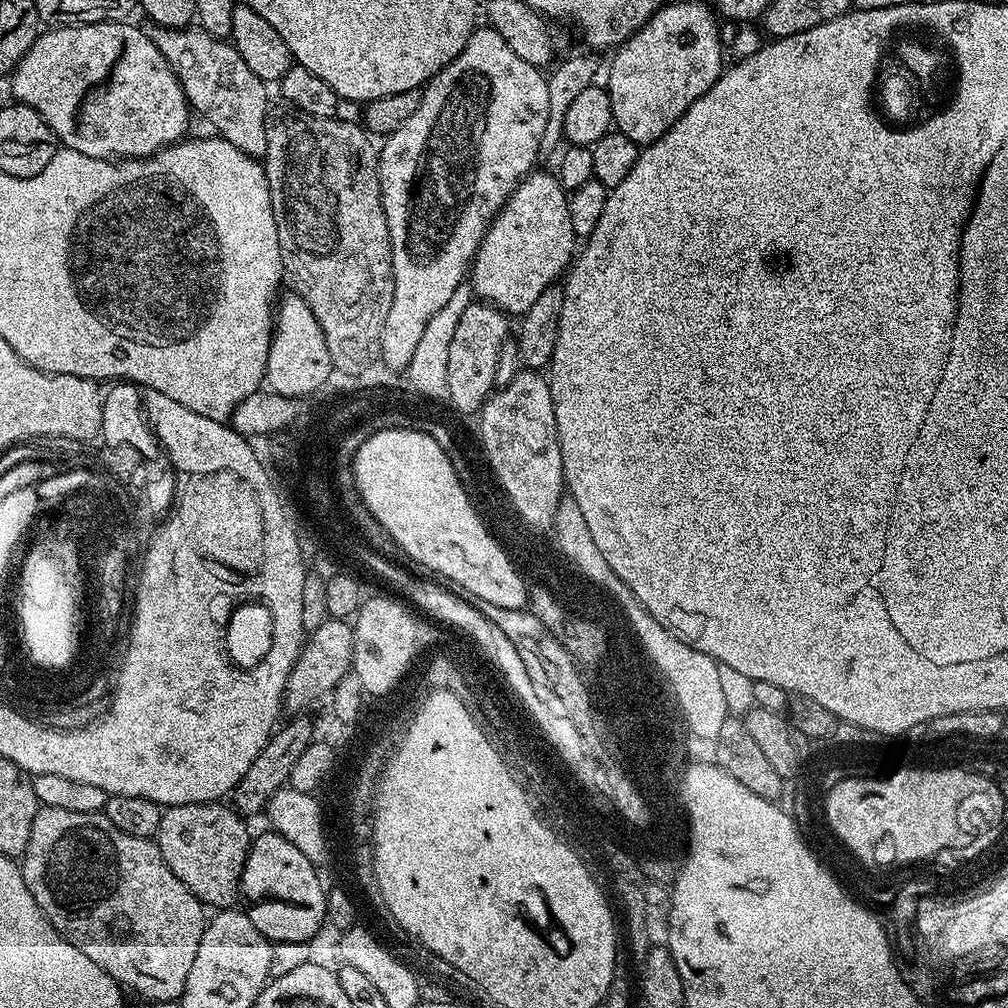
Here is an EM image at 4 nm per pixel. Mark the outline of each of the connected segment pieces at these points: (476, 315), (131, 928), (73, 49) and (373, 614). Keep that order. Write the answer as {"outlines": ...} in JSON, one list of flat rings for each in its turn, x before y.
{"outlines":[[[473,302,462,310,462,319,454,329,454,339,450,342,450,359,446,366,446,400,448,404,455,401,458,409,463,409,461,417,468,418,472,408,480,402,484,389,492,392,497,383,496,367,500,364,500,351,510,340,508,320,509,317,500,309,483,302]],[[40,806,37,807,34,814,34,826,30,826,30,842,26,842,26,850,19,861,19,866,22,878,26,882,26,890,30,890,30,894,34,894,34,902,38,902,38,906,42,906,42,914,46,914,46,918,54,926,54,930,58,930,58,934,62,934,62,938,66,938,66,942,78,946,78,950,82,950,82,954,86,954,86,958,90,958,90,962,102,966,102,970,106,970,106,974,110,974,110,978,117,980,125,989,133,988,138,995,145,996,148,1000,157,1000,160,1004,168,1004,171,1000,172,1003,179,1001,180,995,188,987,190,966,194,966,198,944,202,940,206,925,206,915,204,916,206,908,198,897,178,880,177,874,171,872,170,866,166,864,159,852,159,846,155,839,134,838,134,834,122,834,122,830,118,830,118,826,114,826,114,822,110,822,110,818,103,812,77,814,74,810,58,810,58,806,49,808]],[[109,22,106,24,77,24,75,26,52,26,41,31,37,40,30,50,21,58,20,63,12,69,10,79,12,79,12,92,19,103,30,106,42,114,42,118,50,126,52,133,56,135,57,141,63,147,70,150,78,150,78,154,86,154,95,160,143,160,146,156,152,156,160,152,163,148,168,148,171,144,179,144,181,140,189,135,188,116,190,109,188,99,182,90,179,78,174,74,170,62,162,58,162,50,154,46,154,42,149,38,147,31,142,27,135,28,132,22]],[[372,596,369,600,367,597,354,617,352,671,358,673,369,697,387,697,397,687,401,675,408,672,411,658,417,653,417,617,396,600,388,596]]]}

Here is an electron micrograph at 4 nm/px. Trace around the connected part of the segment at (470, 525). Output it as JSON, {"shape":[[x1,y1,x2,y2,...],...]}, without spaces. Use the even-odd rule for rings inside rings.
{"shape":[[412,426,382,429,360,445,351,468,355,472,355,486,360,492,360,499,369,508,370,514,390,532,409,561,425,564,430,571,445,576,448,582,470,590,470,594,478,594,478,598,486,598,486,602,494,602,494,606,521,610,529,603,529,585,524,584,520,577,516,569,519,567,473,507,450,458,434,438]]}

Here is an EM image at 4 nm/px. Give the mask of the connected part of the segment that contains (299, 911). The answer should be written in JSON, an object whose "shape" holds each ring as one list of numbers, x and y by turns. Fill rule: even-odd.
{"shape":[[265,830,260,837,258,835,251,841,251,848,248,851,248,857,245,860,244,869,241,872,239,895,244,898,243,907,246,909,246,913,250,918,250,921,254,924,255,929,259,930,268,941,280,943,306,943,313,939,315,932,320,927,325,927,326,924,326,888,320,885,320,876,318,873,317,865,310,862,310,858,306,858,306,854,302,854,302,850,298,850,298,846,294,846,286,838,282,838,278,833]]}

